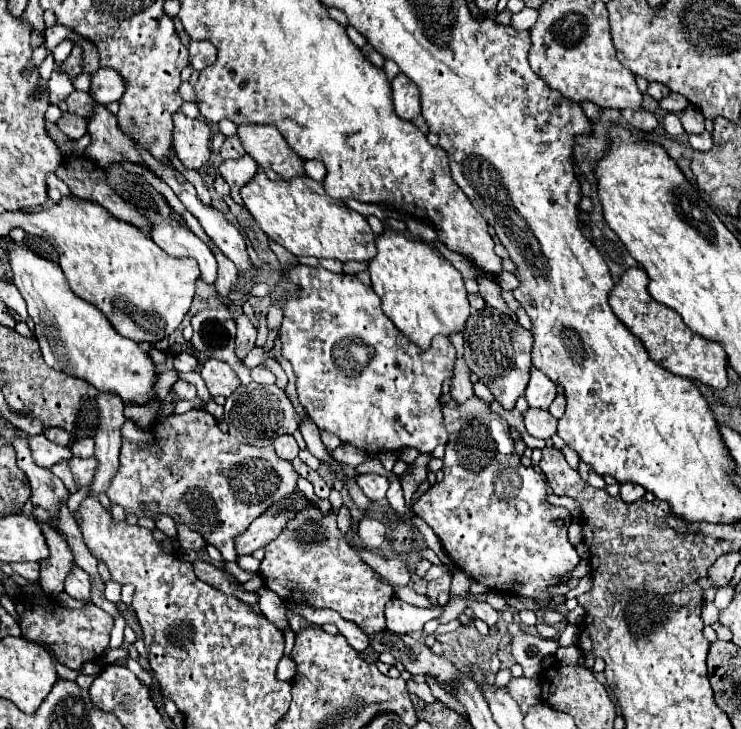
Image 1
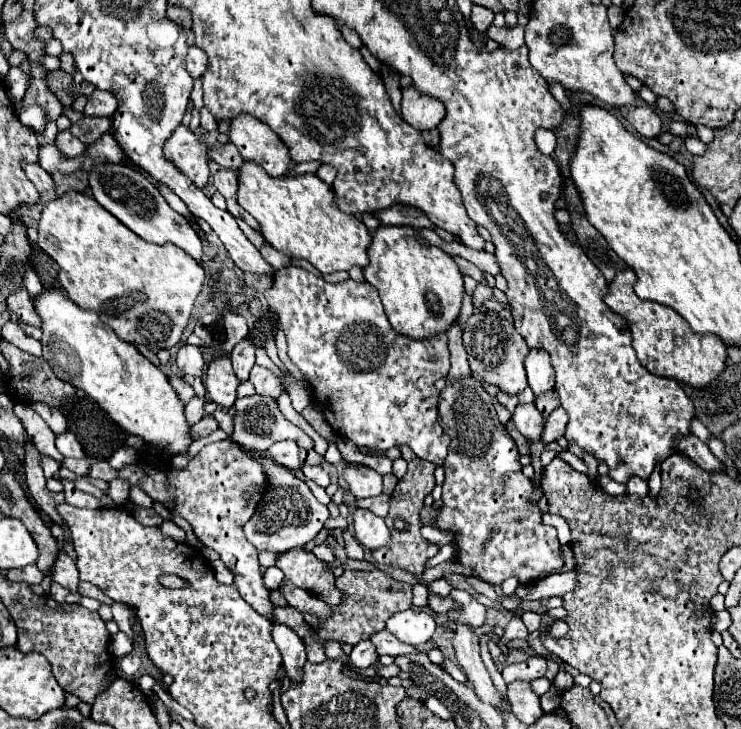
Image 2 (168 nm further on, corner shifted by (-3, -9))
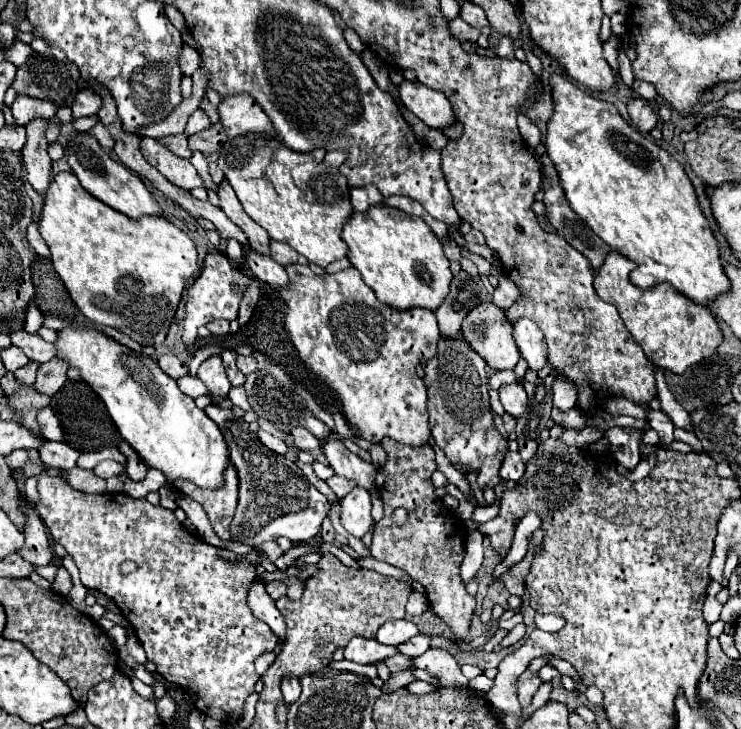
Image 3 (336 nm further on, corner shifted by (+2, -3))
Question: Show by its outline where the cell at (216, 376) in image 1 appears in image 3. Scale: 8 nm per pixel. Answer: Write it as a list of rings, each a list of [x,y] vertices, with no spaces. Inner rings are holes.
[[[212,355],[208,357],[200,369],[198,369],[198,379],[208,387],[208,391],[216,397],[216,399],[222,399],[228,395],[230,391],[230,383],[228,383],[228,377],[226,377],[226,371],[224,371],[224,365],[222,365],[222,359],[220,355]]]

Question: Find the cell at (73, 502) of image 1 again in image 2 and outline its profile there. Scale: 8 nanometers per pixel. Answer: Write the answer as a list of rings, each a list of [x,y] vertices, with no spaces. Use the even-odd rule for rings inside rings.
[[[117,478],[108,484],[107,495],[117,506],[123,505],[129,500],[129,488],[130,485],[126,480]]]

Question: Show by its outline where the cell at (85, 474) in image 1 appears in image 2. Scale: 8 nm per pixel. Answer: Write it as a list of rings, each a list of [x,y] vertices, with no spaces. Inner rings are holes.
[[[93,461],[89,475],[95,477],[95,479],[103,479],[103,481],[109,483],[109,481],[113,481],[117,477],[117,471],[107,461]]]

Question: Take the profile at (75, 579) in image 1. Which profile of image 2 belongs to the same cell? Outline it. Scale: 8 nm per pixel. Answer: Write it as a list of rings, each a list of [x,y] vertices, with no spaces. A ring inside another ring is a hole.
[[[65,551],[57,553],[57,559],[53,563],[53,569],[49,571],[49,577],[71,591],[77,591],[77,583],[79,583],[77,567],[75,567],[75,561]]]

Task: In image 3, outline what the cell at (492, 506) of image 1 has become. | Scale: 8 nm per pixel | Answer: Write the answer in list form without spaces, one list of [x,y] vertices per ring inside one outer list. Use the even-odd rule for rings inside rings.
[[[462,337],[440,339],[436,359],[424,363],[424,383],[428,387],[428,413],[430,431],[436,445],[446,453],[450,463],[466,465],[470,471],[478,471],[480,489],[496,487],[504,483],[500,479],[500,459],[508,451],[508,437],[504,437],[492,419],[488,401],[488,365],[476,355]]]

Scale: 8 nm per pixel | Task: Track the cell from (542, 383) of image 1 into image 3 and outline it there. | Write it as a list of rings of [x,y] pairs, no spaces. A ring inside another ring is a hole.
[[[518,319],[514,323],[514,341],[520,349],[522,359],[526,359],[528,369],[540,371],[546,365],[546,343],[542,331],[530,319]]]

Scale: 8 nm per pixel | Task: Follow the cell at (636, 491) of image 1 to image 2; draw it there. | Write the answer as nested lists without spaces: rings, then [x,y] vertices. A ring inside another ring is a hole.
[[[631,477],[629,483],[627,483],[627,491],[633,493],[633,495],[639,495],[639,497],[645,497],[649,493],[649,487],[647,487],[647,481],[645,479]]]

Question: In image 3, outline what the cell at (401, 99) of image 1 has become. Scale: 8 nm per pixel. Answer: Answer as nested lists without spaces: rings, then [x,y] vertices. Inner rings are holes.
[[[402,81],[398,93],[404,107],[432,129],[444,129],[456,121],[448,99],[440,91],[432,91],[418,81]]]

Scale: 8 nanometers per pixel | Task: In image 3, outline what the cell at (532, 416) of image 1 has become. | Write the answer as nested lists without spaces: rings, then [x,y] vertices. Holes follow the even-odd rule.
[[[518,383],[504,385],[504,387],[500,387],[498,393],[500,393],[500,401],[508,415],[512,415],[516,419],[520,415],[524,415],[526,407],[528,407],[528,399],[526,399],[526,391],[522,385],[518,385]]]

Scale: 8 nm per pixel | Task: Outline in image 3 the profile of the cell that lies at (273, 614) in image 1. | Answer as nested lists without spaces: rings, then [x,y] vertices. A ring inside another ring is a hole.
[[[284,677],[282,679],[282,695],[286,705],[294,703],[300,697],[300,681],[296,677]]]

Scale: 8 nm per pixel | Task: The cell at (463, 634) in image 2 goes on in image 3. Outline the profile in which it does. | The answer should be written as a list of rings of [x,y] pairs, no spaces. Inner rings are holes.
[[[382,439],[382,447],[388,453],[388,461],[378,471],[376,487],[384,501],[384,517],[374,527],[370,553],[374,559],[400,567],[412,579],[420,581],[428,591],[430,609],[444,619],[456,643],[464,643],[470,635],[470,621],[476,609],[476,599],[468,595],[458,569],[464,559],[466,531],[464,523],[434,495],[434,485],[430,483],[430,475],[436,471],[434,449],[430,445],[414,449],[394,439]],[[396,507],[404,507],[410,513],[406,525],[394,525],[390,519]]]

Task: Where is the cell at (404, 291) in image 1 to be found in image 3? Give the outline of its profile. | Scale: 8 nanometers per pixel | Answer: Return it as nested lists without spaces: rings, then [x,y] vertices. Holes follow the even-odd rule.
[[[386,205],[370,207],[366,213],[352,215],[344,225],[342,239],[350,247],[348,259],[352,267],[360,271],[364,283],[376,293],[380,303],[398,311],[414,307],[436,311],[448,295],[452,283],[450,263],[442,243],[420,217],[406,215]]]

